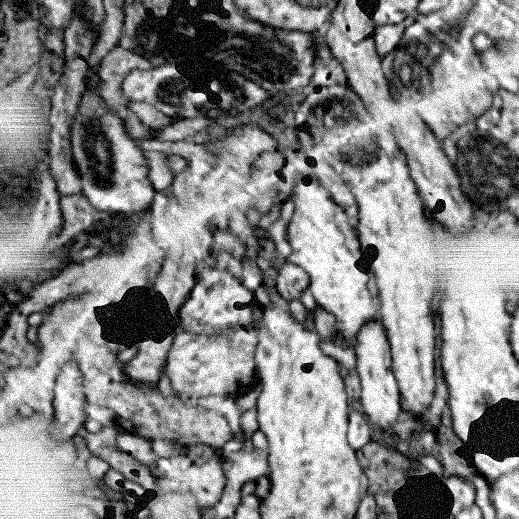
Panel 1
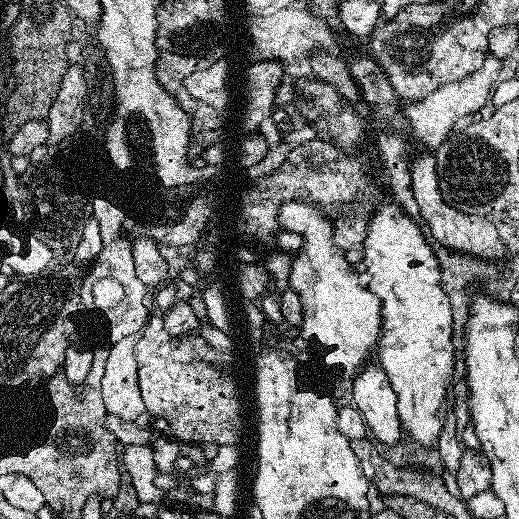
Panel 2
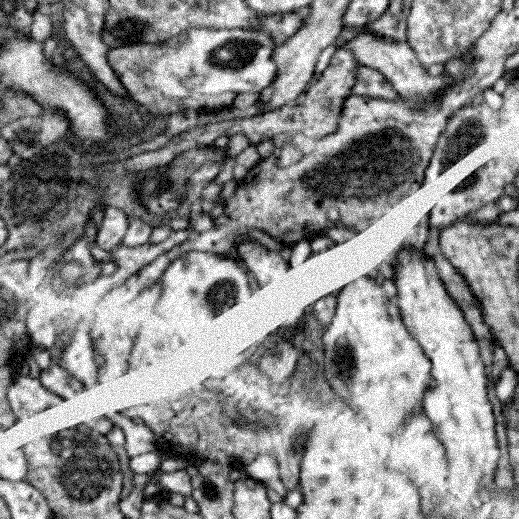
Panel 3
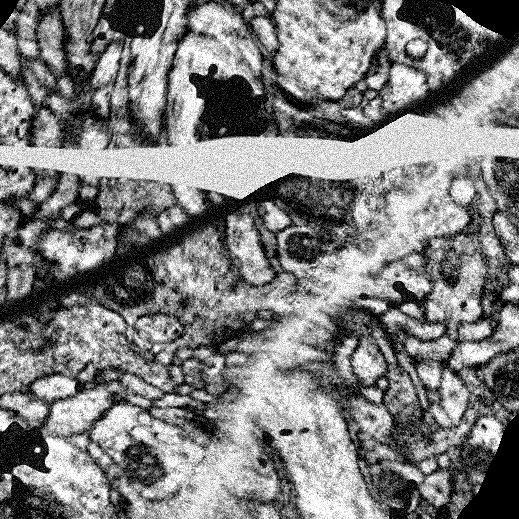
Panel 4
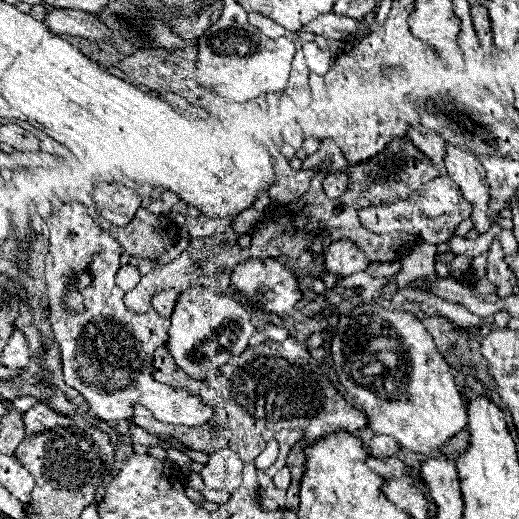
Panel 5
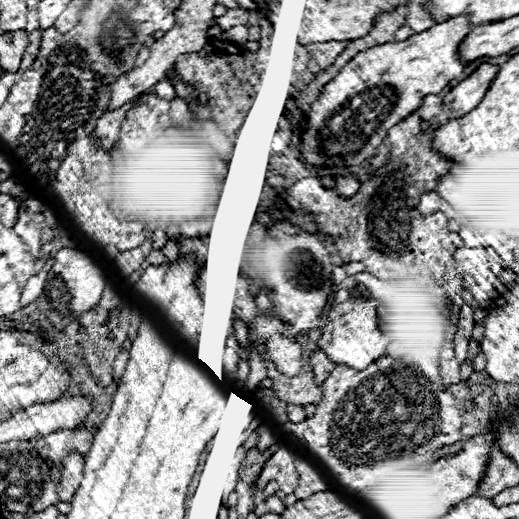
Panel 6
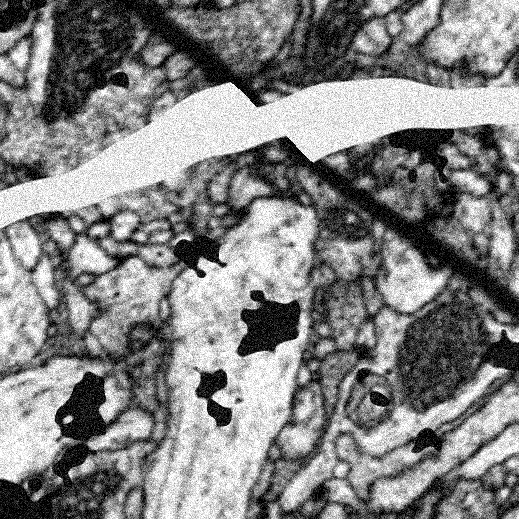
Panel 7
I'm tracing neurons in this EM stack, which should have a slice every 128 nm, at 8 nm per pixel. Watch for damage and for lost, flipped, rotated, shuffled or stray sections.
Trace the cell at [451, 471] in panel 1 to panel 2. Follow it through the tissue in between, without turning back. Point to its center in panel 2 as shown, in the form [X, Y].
[461, 405]

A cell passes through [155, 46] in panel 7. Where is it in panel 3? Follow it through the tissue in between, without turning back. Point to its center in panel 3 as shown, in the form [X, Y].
[371, 84]

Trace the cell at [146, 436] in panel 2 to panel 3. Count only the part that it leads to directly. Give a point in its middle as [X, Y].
[58, 379]

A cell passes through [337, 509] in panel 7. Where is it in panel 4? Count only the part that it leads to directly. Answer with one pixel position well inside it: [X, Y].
[436, 488]

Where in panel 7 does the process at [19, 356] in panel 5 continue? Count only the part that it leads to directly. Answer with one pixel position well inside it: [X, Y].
[518, 465]

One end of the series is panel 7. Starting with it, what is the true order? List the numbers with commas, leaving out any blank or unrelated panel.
7, 6, 5, 4, 3, 2, 1

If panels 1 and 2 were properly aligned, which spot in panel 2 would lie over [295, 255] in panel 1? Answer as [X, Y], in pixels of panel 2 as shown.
[268, 248]

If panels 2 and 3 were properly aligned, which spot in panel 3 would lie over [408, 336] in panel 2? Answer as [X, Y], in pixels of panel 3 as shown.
[432, 349]

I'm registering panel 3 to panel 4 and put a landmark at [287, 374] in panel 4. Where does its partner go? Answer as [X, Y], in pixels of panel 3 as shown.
[160, 158]

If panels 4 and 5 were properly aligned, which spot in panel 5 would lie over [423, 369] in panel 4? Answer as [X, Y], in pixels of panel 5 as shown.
[90, 250]

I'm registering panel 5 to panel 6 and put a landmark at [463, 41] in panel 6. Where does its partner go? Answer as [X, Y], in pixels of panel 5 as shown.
[455, 484]

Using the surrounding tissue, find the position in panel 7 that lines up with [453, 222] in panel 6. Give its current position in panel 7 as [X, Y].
[455, 177]

